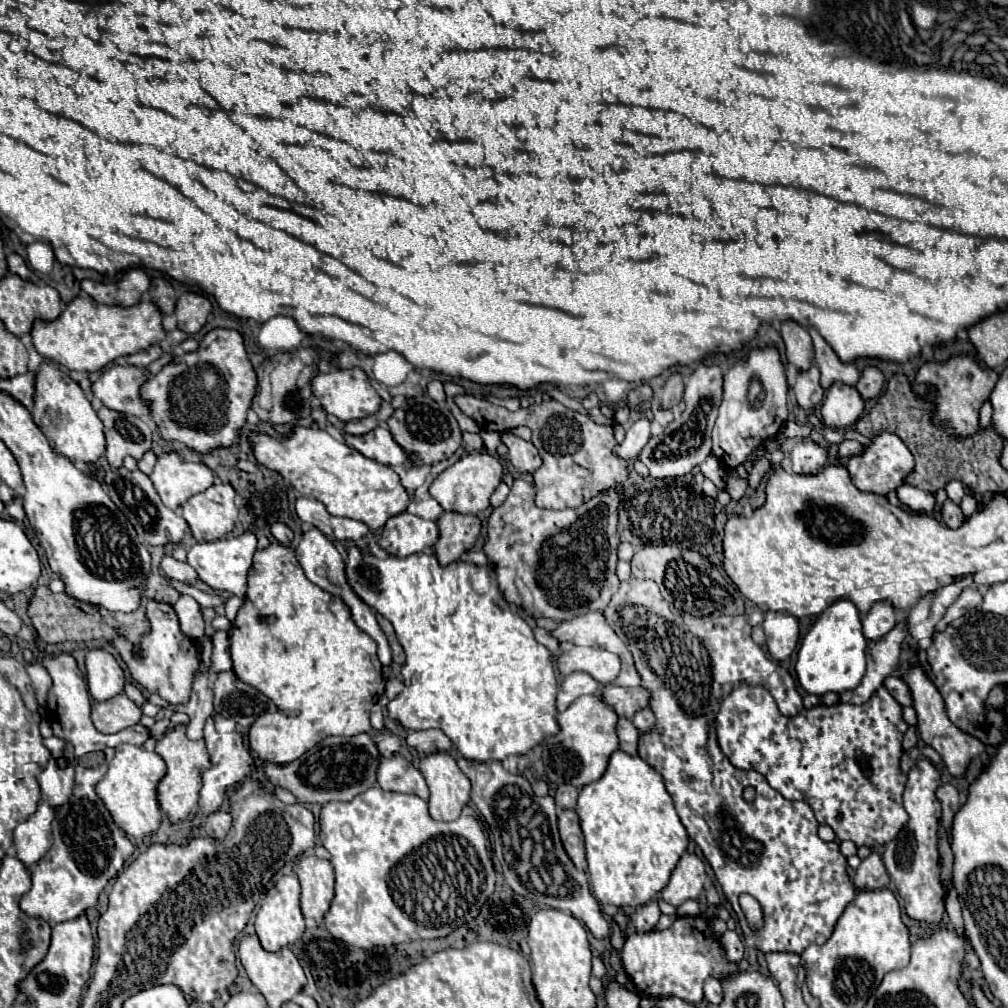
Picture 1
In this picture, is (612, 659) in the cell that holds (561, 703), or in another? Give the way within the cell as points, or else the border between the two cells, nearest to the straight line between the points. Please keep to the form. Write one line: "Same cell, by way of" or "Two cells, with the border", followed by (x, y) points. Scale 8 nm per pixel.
Two cells, with the border (562, 677), (569, 676), (571, 673), (574, 672), (583, 672), (592, 676), (592, 678), (594, 678), (596, 682), (599, 682), (601, 684), (601, 687)

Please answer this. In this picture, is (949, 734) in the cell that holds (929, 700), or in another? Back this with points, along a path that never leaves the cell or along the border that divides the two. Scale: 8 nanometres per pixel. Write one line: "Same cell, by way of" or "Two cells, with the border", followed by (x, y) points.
Same cell, by way of (938, 719)

